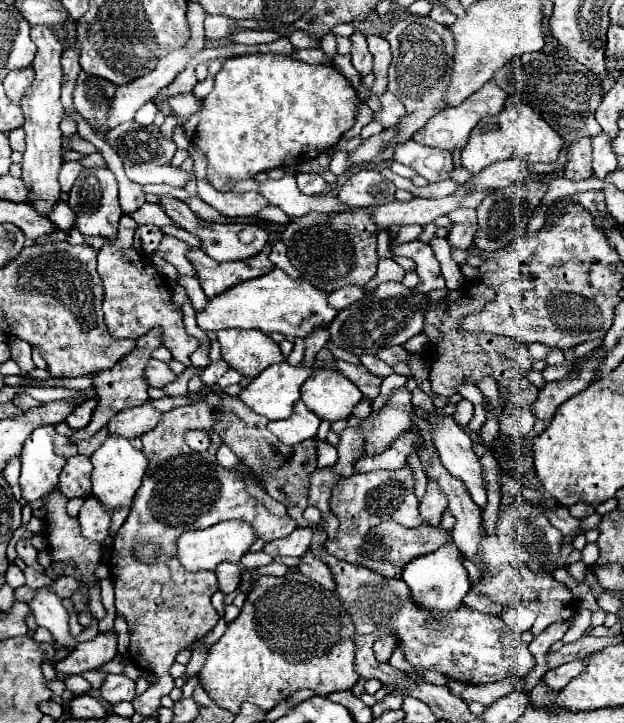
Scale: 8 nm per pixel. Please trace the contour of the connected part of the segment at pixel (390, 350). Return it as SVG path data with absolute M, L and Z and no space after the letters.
M387 346L387 348L379 350L379 354L377 354L377 358L381 358L383 362L387 362L389 366L395 366L399 362L409 364L409 356L411 354L403 346Z

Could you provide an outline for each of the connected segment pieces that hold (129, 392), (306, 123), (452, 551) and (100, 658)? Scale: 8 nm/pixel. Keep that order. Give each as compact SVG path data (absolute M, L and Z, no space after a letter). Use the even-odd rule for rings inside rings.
M153 330L153 332L145 334L143 338L139 338L139 340L137 340L137 348L135 348L131 354L127 354L123 360L119 360L113 368L93 374L93 388L97 390L97 396L99 396L97 402L99 402L99 404L97 404L97 408L95 408L95 412L93 412L93 418L91 418L89 426L87 426L85 430L75 432L75 434L69 438L71 442L79 442L79 440L85 440L85 438L91 438L99 428L107 426L107 422L109 422L117 412L147 402L147 398L149 398L149 394L147 394L149 384L147 384L147 380L145 380L145 368L147 368L147 362L151 360L151 352L157 350L159 346L161 346L161 330Z
M253 54L235 56L223 62L223 68L215 76L213 92L201 100L201 110L181 120L179 114L171 114L191 144L207 156L207 180L219 192L229 192L237 180L253 178L257 172L273 168L295 168L303 162L317 158L327 148L333 148L341 136L355 124L357 96L349 80L333 64L305 64L283 54Z
M445 544L439 550L435 550L433 554L419 556L413 562L409 562L403 568L403 580L407 582L407 586L411 590L411 600L419 608L431 612L433 618L427 620L427 626L431 626L433 630L439 630L439 626L441 626L439 618L435 618L435 616L439 616L441 612L457 610L463 604L465 594L471 590L471 582L469 582L467 570L461 564L461 554L459 554L455 544L451 544L451 546Z
M115 632L99 634L95 640L81 642L71 654L55 664L55 670L61 674L83 674L89 670L99 670L103 664L113 660L117 654L117 636Z

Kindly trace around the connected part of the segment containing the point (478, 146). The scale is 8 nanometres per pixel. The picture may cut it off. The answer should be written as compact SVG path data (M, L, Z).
M507 102L503 112L483 118L479 126L471 130L469 142L461 152L463 166L477 174L493 162L515 158L523 162L555 162L563 148L563 138L527 104L523 102Z

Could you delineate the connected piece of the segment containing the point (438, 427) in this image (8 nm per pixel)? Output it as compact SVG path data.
M427 416L427 420L433 424L433 440L441 464L451 476L465 484L473 502L479 508L485 508L487 494L483 482L483 466L473 452L471 438L451 416Z

